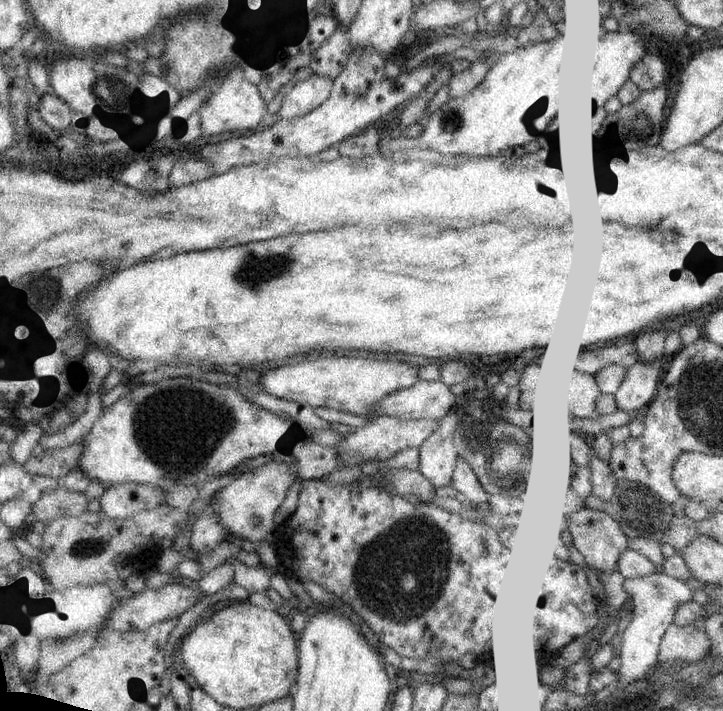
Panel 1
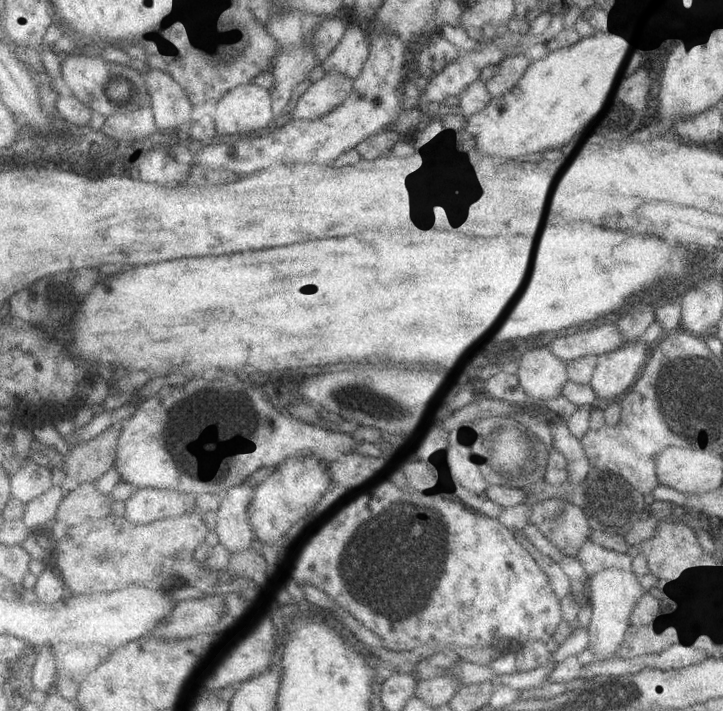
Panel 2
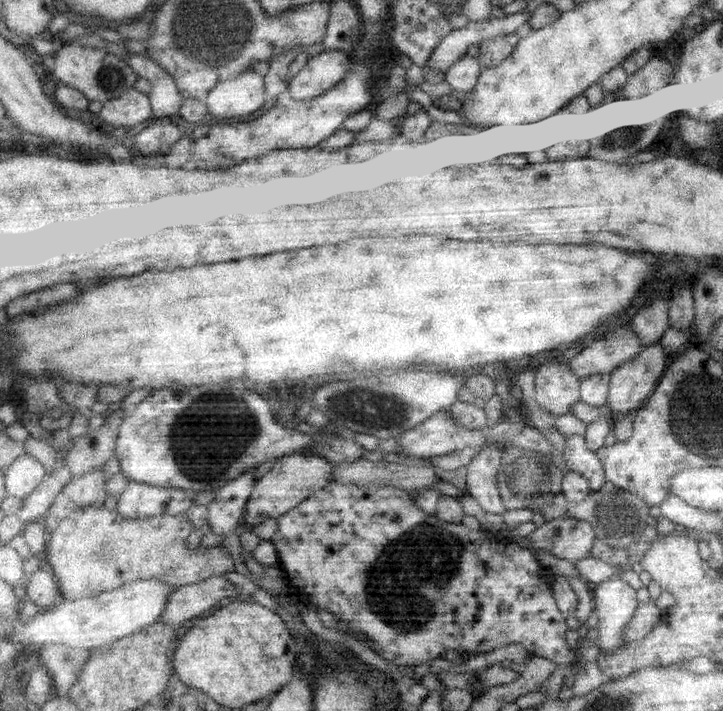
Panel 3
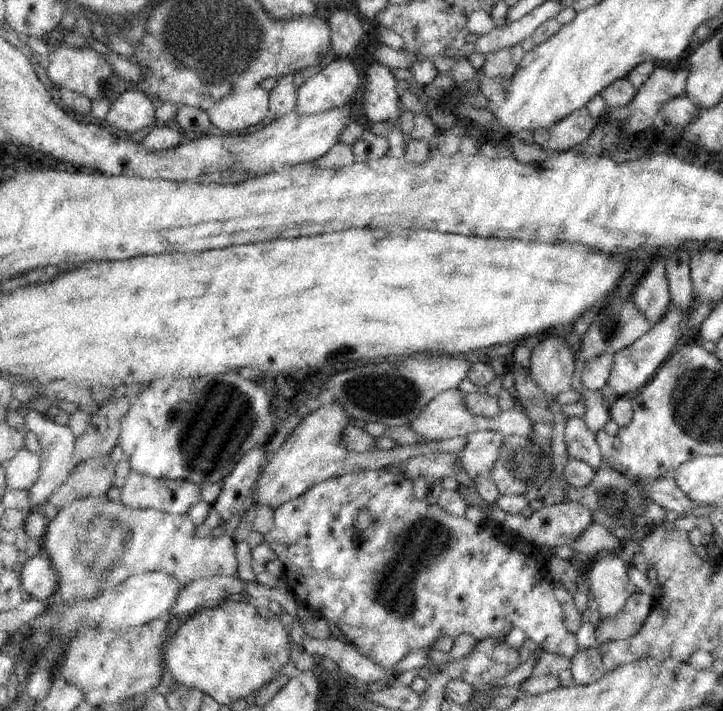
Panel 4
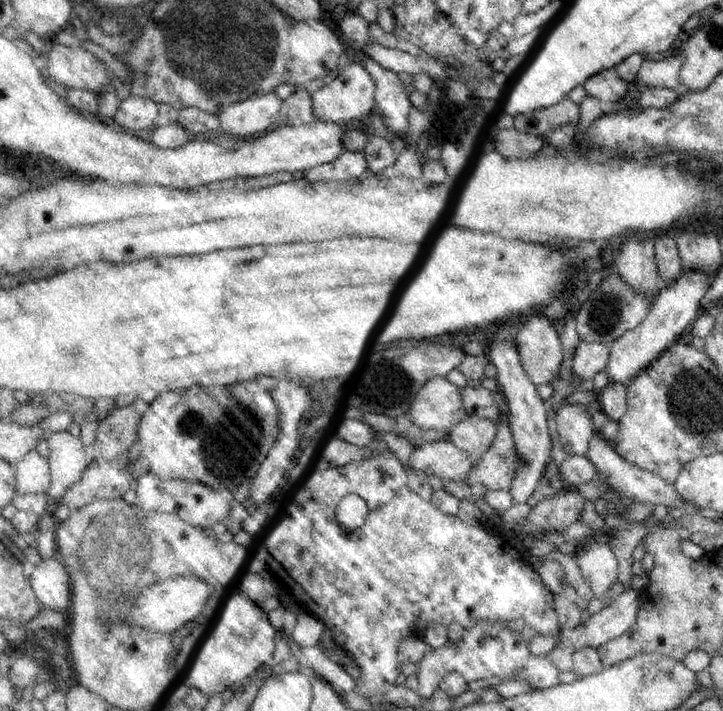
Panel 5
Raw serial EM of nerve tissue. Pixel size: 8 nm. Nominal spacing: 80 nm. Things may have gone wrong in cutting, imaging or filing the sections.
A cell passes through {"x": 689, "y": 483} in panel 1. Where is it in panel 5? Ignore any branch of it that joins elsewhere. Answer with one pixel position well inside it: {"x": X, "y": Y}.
{"x": 718, "y": 481}

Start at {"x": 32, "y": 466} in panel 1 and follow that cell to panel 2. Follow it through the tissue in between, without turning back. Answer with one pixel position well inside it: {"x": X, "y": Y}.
{"x": 89, "y": 462}

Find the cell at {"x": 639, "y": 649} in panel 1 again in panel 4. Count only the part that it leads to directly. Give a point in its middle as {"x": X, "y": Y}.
{"x": 610, "y": 578}

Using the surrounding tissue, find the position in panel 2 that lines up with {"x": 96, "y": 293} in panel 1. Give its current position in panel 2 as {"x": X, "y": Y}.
{"x": 118, "y": 297}

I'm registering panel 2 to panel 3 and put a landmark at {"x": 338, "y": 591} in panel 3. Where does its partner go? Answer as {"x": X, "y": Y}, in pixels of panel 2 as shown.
{"x": 315, "y": 573}

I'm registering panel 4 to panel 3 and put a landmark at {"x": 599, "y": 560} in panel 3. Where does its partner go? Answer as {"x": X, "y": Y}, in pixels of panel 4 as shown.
{"x": 597, "y": 550}

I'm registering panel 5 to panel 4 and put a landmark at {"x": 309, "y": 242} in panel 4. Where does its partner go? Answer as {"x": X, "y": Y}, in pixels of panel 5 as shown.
{"x": 320, "y": 249}

